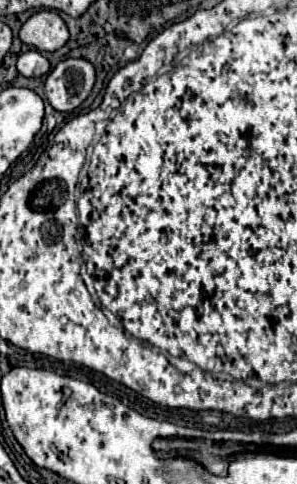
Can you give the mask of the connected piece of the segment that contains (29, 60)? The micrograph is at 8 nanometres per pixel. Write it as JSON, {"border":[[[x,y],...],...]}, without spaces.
{"border":[[[31,49],[17,59],[17,71],[23,77],[41,77],[49,71],[49,61],[39,51]]]}

